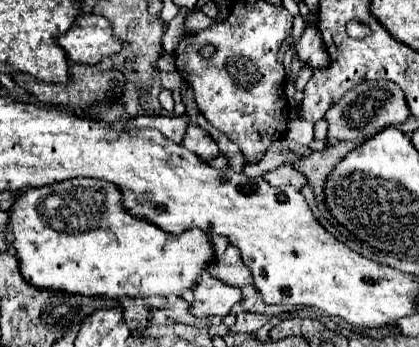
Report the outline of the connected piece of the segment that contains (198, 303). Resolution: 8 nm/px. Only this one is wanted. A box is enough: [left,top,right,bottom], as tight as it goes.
[191,270,243,318]

